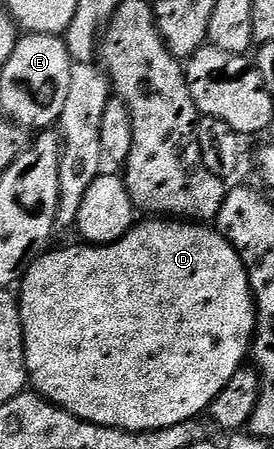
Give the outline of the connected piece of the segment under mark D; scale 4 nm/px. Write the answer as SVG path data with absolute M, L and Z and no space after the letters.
M148 218L148 221L137 223L128 233L120 240L114 241L113 244L94 245L87 242L79 242L73 248L56 248L45 251L43 254L36 257L31 264L28 265L27 272L22 277L22 283L19 285L18 299L20 302L20 317L24 323L24 360L28 364L28 379L31 387L35 389L39 395L45 400L50 400L57 404L60 408L65 408L66 411L72 412L78 418L89 420L95 424L102 426L114 426L115 428L125 428L131 432L148 432L151 428L169 428L175 424L195 421L196 415L199 412L207 413L211 409L214 398L218 398L218 394L232 378L236 372L241 371L245 367L244 359L249 359L250 349L254 344L254 337L258 327L258 305L254 299L252 290L252 282L248 279L248 269L244 267L244 260L240 257L235 246L222 235L215 227L209 226L204 222L185 222L180 218Z

